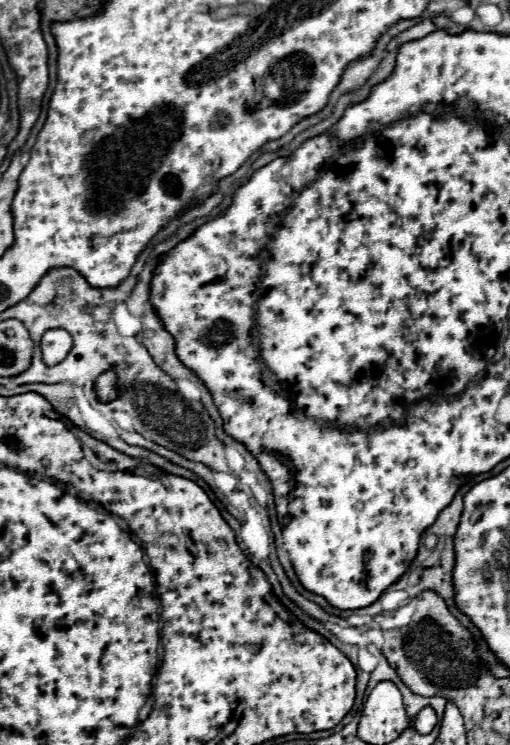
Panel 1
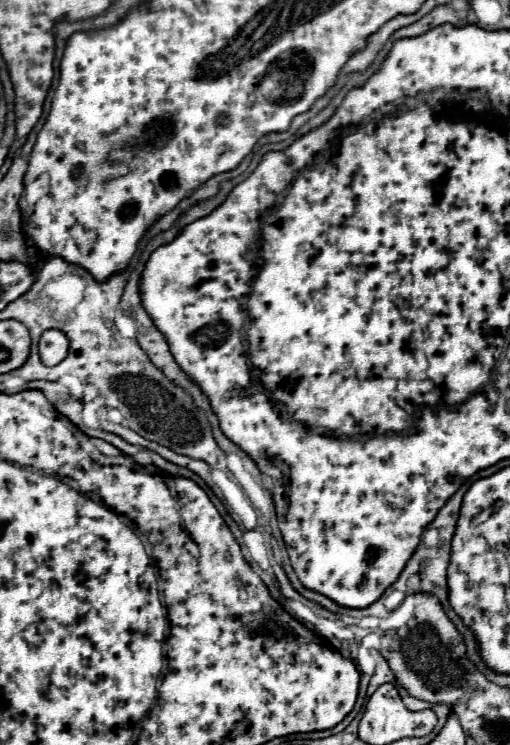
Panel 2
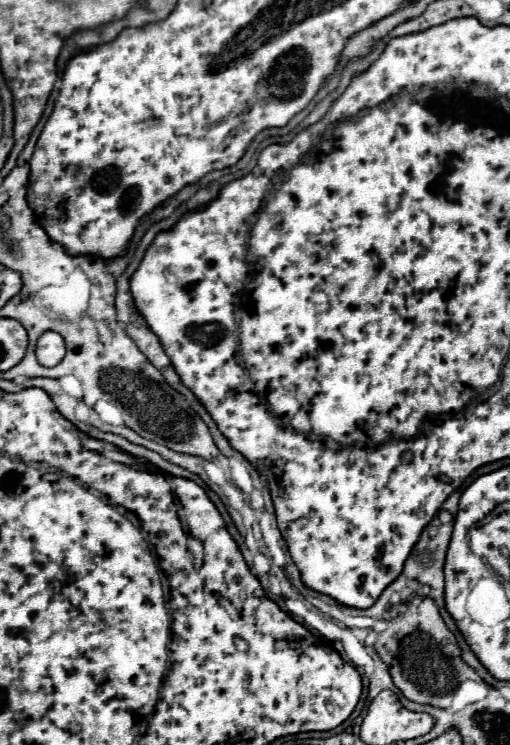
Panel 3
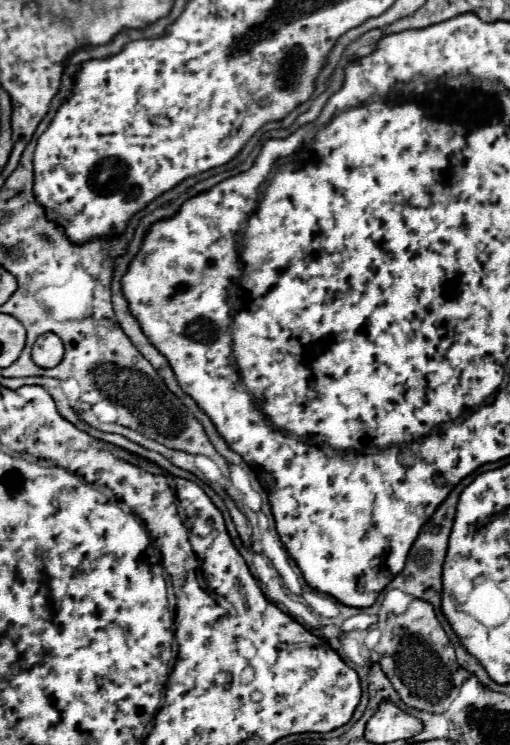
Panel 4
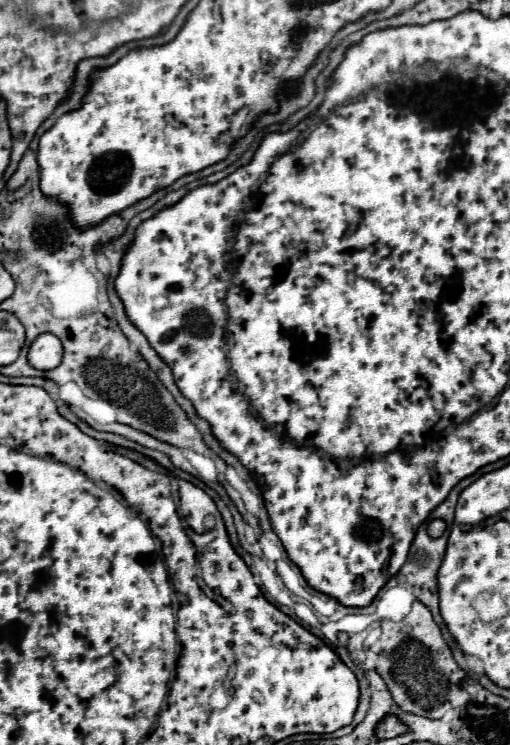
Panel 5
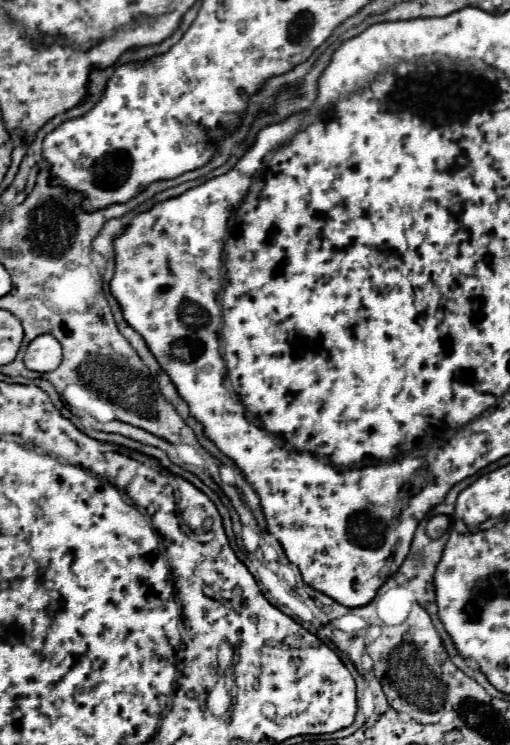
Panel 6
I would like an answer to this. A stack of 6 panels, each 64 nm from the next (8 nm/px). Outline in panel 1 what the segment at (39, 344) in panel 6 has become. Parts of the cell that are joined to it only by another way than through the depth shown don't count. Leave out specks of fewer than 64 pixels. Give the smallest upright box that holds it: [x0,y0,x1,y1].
[42,328,72,366]

